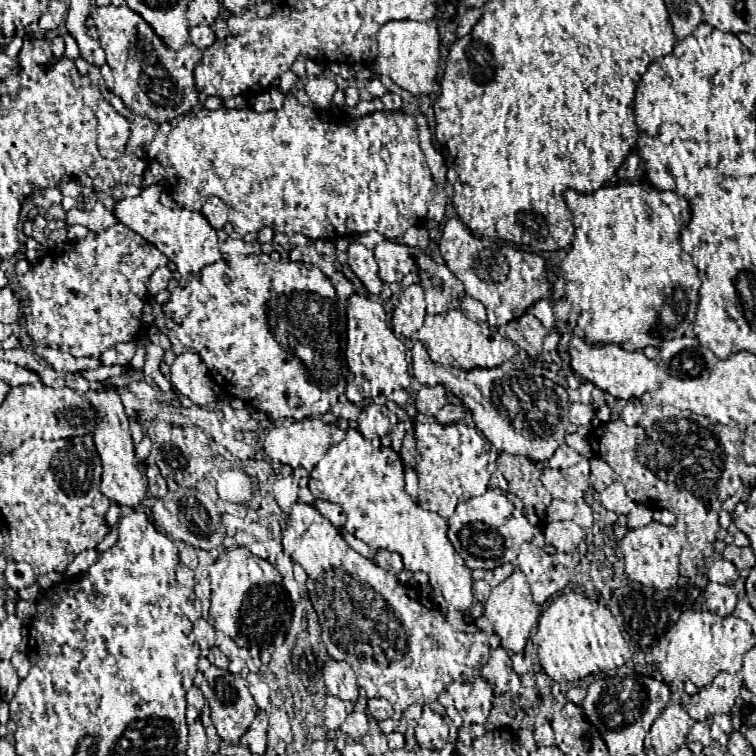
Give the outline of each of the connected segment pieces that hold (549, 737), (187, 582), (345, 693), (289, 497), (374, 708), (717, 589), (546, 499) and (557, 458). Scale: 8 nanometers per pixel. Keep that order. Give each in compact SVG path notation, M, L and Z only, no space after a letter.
M543 723L535 729L535 741L537 745L553 745L553 729L549 723Z
M177 565L177 583L185 589L193 589L193 573L187 567Z
M329 661L323 669L323 679L325 679L329 695L343 699L343 701L357 699L355 673L345 661Z
M293 473L283 475L281 479L277 479L277 481L273 483L275 501L277 501L277 505L281 507L281 511L283 511L285 515L289 515L291 507L297 503L297 489L299 489L299 485L297 485L297 479L295 479Z
M371 699L367 713L373 715L377 721L381 721L381 719L391 717L391 715L393 715L393 709L391 709L391 705L387 703L387 699Z
M709 583L707 587L707 609L719 617L727 617L733 613L735 603L737 603L737 595L725 587L725 585L717 585L717 583Z
M509 453L497 455L497 469L491 473L491 487L513 493L523 503L525 517L533 525L543 521L545 509L551 503L551 495L539 475L541 471L533 461Z
M561 445L561 447L553 453L553 457L547 461L547 467L555 467L557 471L561 471L561 469L573 467L577 461L579 461L579 453L575 453L575 451L573 451L571 447L567 447L567 445Z

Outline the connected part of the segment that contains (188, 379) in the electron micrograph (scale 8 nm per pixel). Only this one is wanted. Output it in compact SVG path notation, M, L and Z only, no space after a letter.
M185 351L175 357L169 381L173 389L181 397L187 397L193 405L201 407L207 403L211 377L206 365L203 365L203 361L195 353Z

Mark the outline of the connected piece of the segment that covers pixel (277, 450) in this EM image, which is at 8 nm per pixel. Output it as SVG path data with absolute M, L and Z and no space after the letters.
M303 419L303 421L279 421L265 437L265 453L271 461L279 461L291 469L303 467L311 471L331 447L331 435L327 423L321 419Z

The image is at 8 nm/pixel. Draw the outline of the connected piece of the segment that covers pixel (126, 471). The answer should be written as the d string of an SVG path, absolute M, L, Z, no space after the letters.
M115 389L107 391L89 391L85 395L101 413L101 419L93 431L95 437L95 447L101 457L103 465L103 479L101 479L101 495L115 505L121 507L136 508L140 505L147 492L147 483L143 477L143 471L139 469L139 463L133 453L133 441L129 437L129 421L127 415L123 413L123 405L119 399L119 393Z

